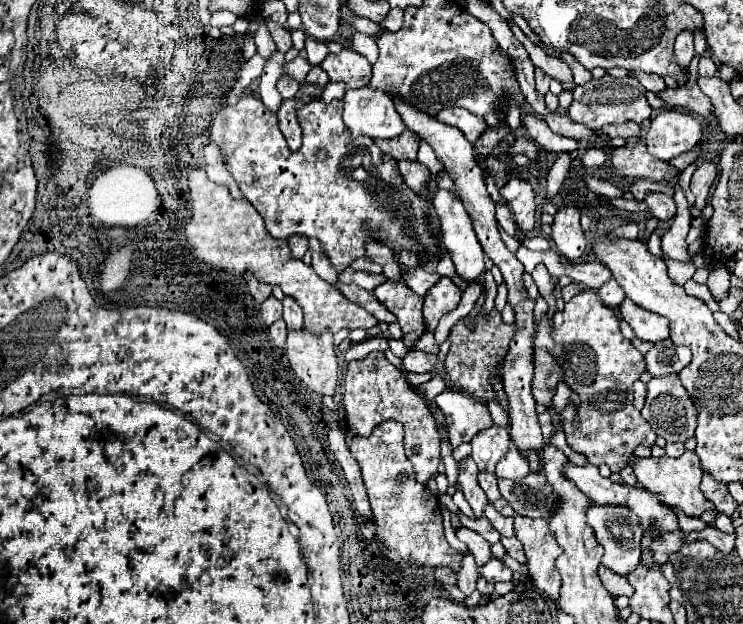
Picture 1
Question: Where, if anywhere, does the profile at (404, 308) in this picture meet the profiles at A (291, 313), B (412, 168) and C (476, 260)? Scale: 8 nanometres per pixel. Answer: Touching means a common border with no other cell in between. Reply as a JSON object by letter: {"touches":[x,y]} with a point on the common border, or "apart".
{"A":"apart","B":"apart","C":"apart"}

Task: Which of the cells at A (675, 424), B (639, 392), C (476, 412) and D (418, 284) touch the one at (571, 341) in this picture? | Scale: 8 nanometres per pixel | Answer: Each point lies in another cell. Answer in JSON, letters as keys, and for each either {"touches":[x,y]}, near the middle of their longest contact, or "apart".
{"A":{"touches":[648,424]},"B":{"touches":[633,397]},"C":"apart","D":"apart"}

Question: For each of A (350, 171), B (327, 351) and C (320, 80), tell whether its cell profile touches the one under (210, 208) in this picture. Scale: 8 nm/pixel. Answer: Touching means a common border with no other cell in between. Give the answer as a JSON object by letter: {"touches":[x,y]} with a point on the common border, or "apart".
{"A":{"touches":[263,220]},"B":{"touches":[318,333]},"C":"apart"}

